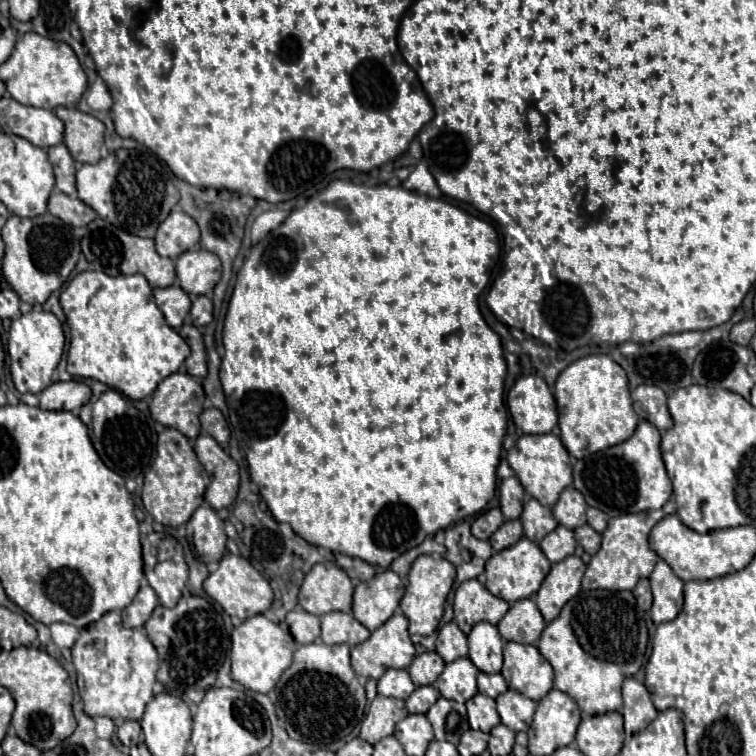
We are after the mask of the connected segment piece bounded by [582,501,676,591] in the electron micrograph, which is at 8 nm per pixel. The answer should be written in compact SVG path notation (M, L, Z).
M668 501L662 509L656 511L628 513L610 519L606 531L602 533L602 547L588 563L588 569L582 577L582 589L622 591L622 589L632 589L640 577L648 577L658 559L656 553L648 547L648 533L660 519L664 519L670 513L676 513L674 501Z

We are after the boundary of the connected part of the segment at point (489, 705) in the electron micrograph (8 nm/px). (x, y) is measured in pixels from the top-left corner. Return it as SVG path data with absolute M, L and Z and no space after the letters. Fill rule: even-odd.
M476 693L472 699L466 701L468 707L468 721L470 727L482 733L488 733L492 727L500 723L500 715L496 711L496 701L492 697Z

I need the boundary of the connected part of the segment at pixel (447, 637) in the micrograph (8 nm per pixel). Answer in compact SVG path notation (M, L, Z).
M450 621L450 623L440 627L438 639L436 639L436 653L442 655L442 659L446 663L468 655L466 635L458 629L458 625L454 621Z

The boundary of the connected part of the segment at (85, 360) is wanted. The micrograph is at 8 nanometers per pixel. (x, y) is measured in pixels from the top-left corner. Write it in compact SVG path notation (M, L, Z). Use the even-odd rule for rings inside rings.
M82 271L60 293L60 305L70 325L68 373L74 377L90 377L102 381L132 401L150 397L158 383L166 375L176 373L190 353L186 341L166 323L162 311L154 303L152 287L140 273L110 277L102 271Z

